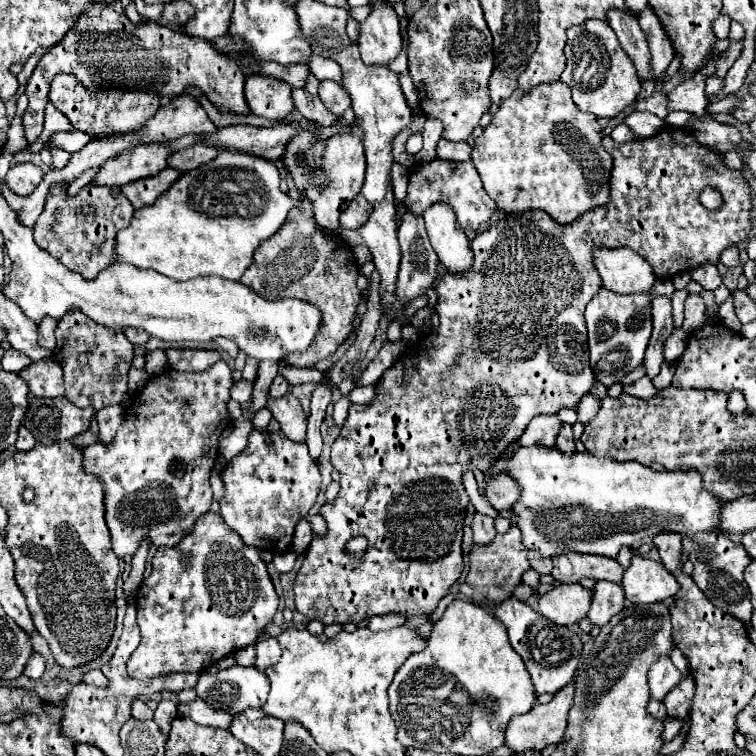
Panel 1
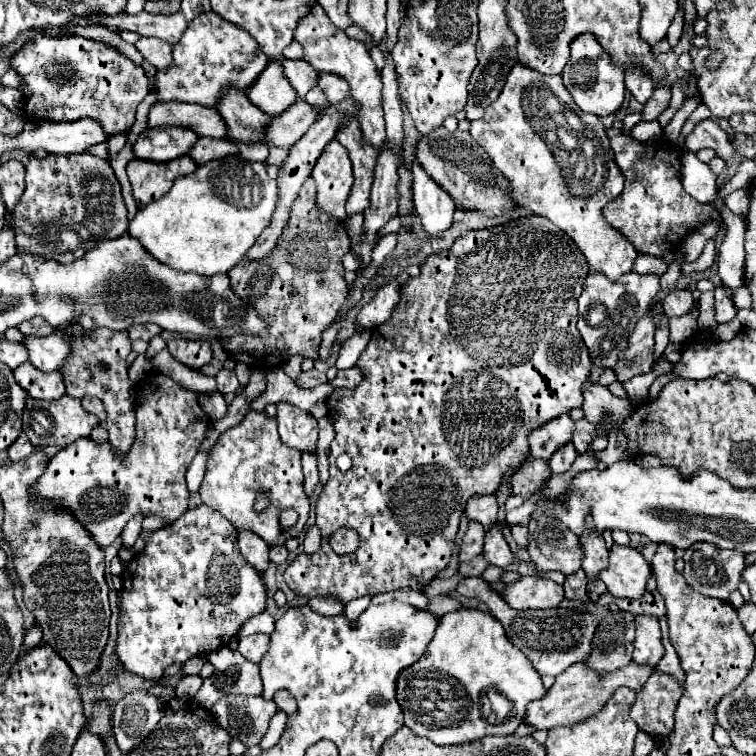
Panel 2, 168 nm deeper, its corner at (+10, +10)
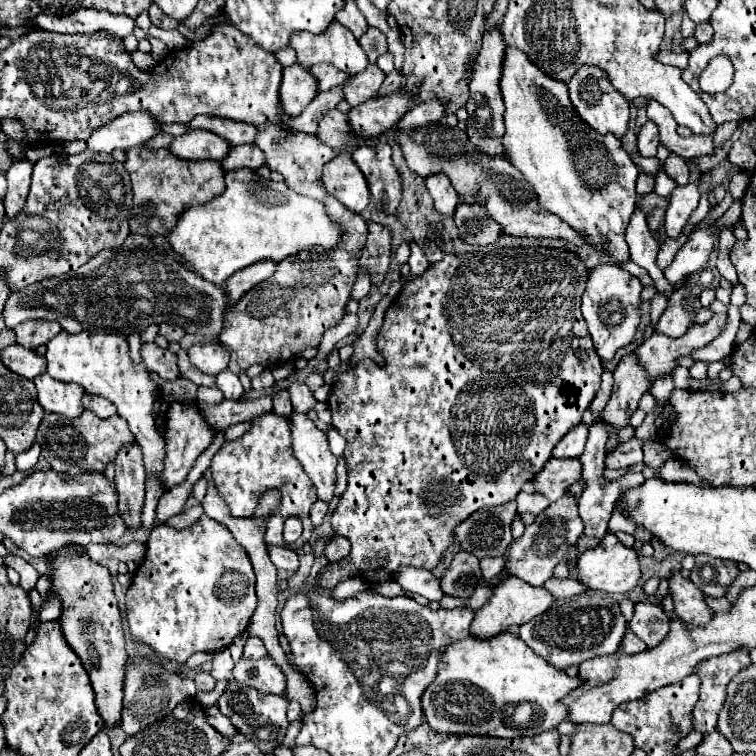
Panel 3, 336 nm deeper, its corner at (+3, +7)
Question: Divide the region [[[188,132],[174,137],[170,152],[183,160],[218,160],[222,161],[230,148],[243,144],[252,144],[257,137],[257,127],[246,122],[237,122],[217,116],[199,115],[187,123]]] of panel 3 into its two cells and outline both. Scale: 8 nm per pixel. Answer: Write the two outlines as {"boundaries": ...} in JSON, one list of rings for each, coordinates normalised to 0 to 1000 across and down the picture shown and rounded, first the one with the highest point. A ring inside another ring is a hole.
{"boundaries":[[[[271,152],[255,156],[247,167],[250,171],[276,172],[287,180],[294,180],[307,194],[336,189],[341,173],[336,164]]],[[[250,171],[249,175],[230,181],[225,201],[242,212],[294,213],[304,196],[303,187],[276,172]]]]}

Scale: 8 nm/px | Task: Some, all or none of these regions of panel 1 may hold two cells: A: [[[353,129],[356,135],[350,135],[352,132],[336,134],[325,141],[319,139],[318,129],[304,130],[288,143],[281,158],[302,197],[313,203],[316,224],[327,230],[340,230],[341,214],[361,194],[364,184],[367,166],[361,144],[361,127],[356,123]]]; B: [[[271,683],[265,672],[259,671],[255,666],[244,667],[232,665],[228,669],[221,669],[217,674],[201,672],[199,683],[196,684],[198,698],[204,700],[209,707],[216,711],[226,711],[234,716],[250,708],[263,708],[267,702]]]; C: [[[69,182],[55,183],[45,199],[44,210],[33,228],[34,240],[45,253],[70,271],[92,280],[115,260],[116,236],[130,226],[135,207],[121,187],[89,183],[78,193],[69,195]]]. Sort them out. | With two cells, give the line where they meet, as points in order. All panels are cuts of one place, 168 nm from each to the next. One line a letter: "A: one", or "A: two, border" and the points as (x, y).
A: one
B: one
C: one

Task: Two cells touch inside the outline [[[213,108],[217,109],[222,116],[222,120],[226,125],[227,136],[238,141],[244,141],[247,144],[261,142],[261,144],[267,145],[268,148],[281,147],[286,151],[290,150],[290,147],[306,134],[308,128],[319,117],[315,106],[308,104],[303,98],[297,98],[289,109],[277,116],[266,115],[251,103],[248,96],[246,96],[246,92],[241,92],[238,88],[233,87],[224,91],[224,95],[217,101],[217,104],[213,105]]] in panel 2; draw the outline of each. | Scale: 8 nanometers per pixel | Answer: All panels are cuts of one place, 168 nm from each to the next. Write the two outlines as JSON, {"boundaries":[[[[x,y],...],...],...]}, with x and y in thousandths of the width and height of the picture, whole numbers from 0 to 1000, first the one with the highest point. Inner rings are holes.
{"boundaries":[[[[308,115],[296,120],[296,126],[282,143],[294,153],[300,180],[327,190],[345,188],[347,169],[356,164],[358,156],[358,152],[352,152],[332,136],[325,122]]],[[[393,130],[377,148],[358,153],[356,164],[347,169],[345,190],[381,200],[405,177],[421,155],[417,140],[407,138],[401,130]]]]}

